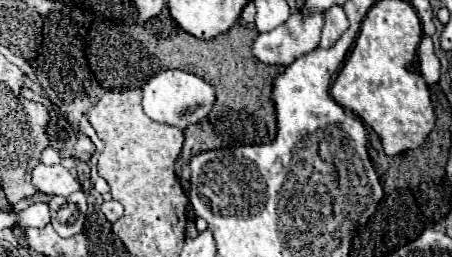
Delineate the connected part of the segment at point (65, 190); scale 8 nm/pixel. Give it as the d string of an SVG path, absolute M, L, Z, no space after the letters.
M38 165L32 171L34 185L46 195L70 195L80 189L78 179L62 165Z

